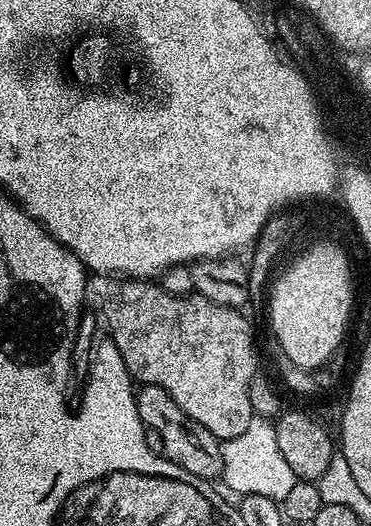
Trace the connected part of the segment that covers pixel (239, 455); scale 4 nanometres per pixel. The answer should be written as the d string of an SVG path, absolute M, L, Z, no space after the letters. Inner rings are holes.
M253 416L250 424L246 424L246 432L242 432L242 436L223 439L220 448L224 465L222 482L225 482L236 496L253 494L283 500L286 492L294 488L298 481L297 476L282 456L275 432L275 425L267 417Z

